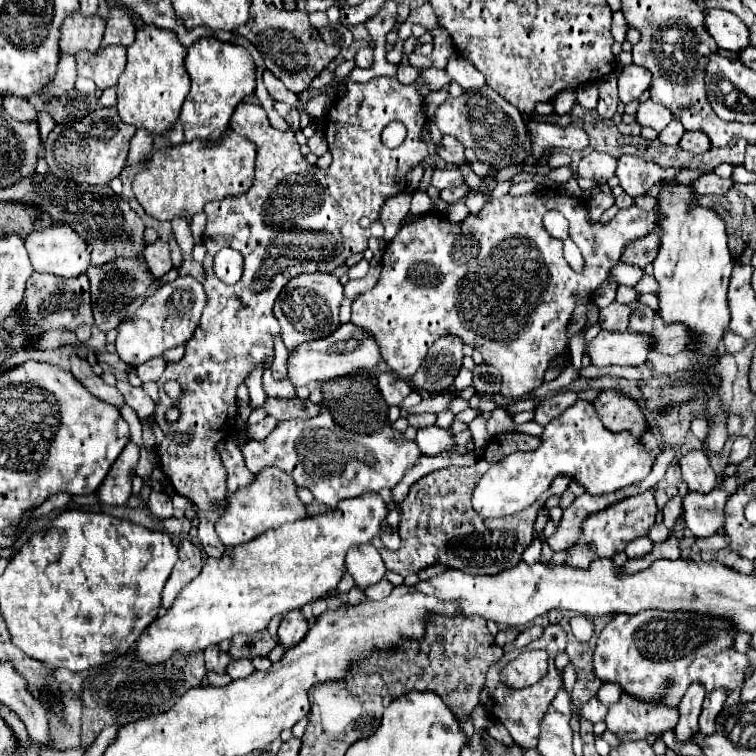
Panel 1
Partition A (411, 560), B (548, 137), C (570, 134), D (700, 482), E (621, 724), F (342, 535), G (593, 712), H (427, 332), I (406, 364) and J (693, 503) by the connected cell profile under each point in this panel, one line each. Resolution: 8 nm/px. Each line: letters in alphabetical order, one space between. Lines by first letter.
A
B C
D
E
F
G
H I
J

